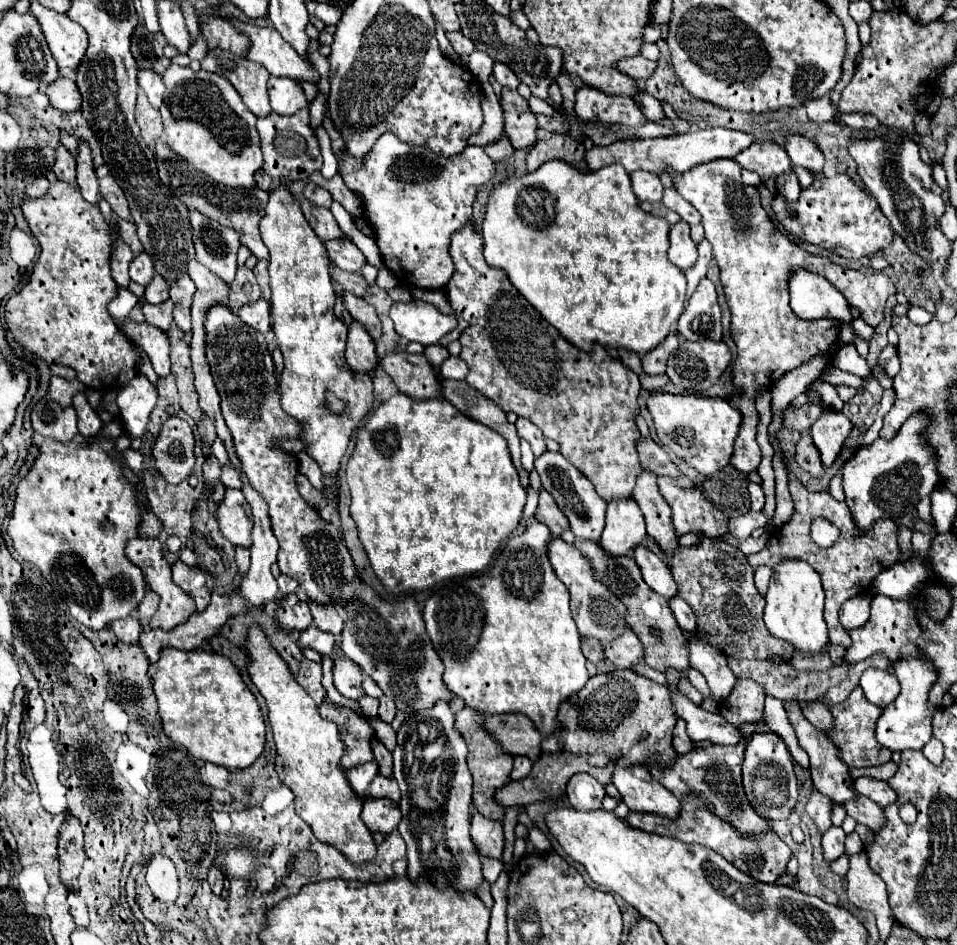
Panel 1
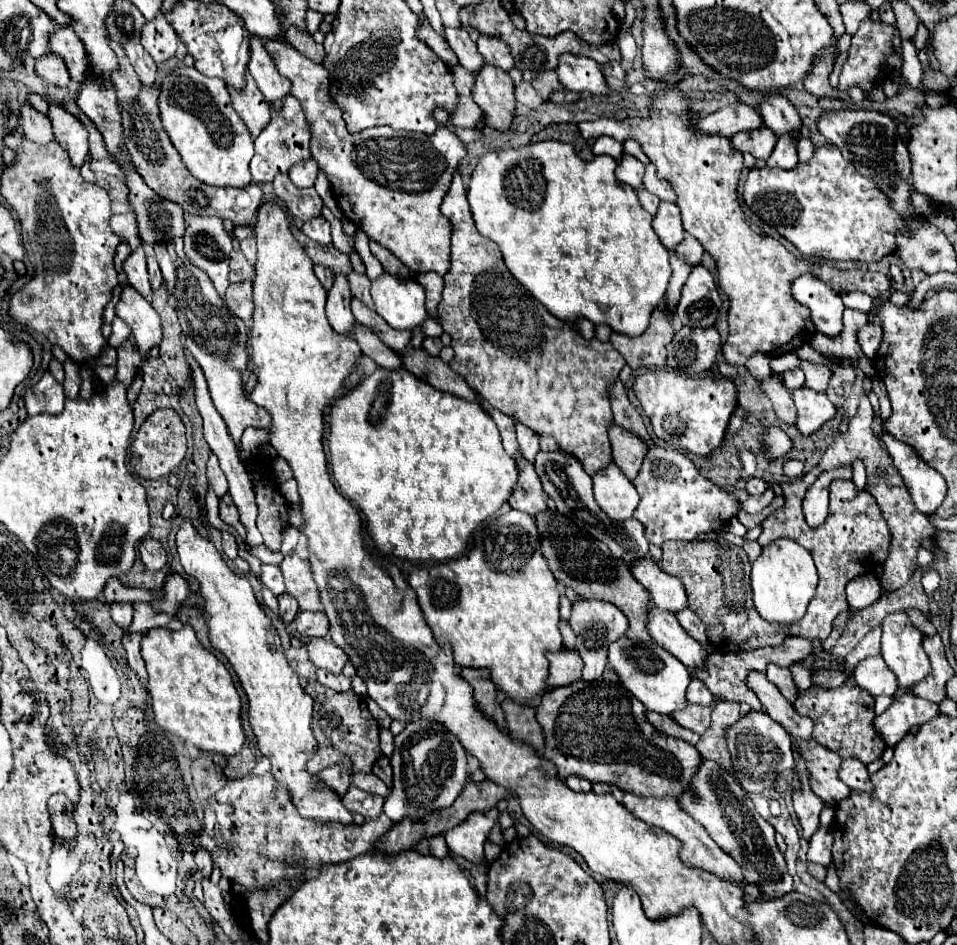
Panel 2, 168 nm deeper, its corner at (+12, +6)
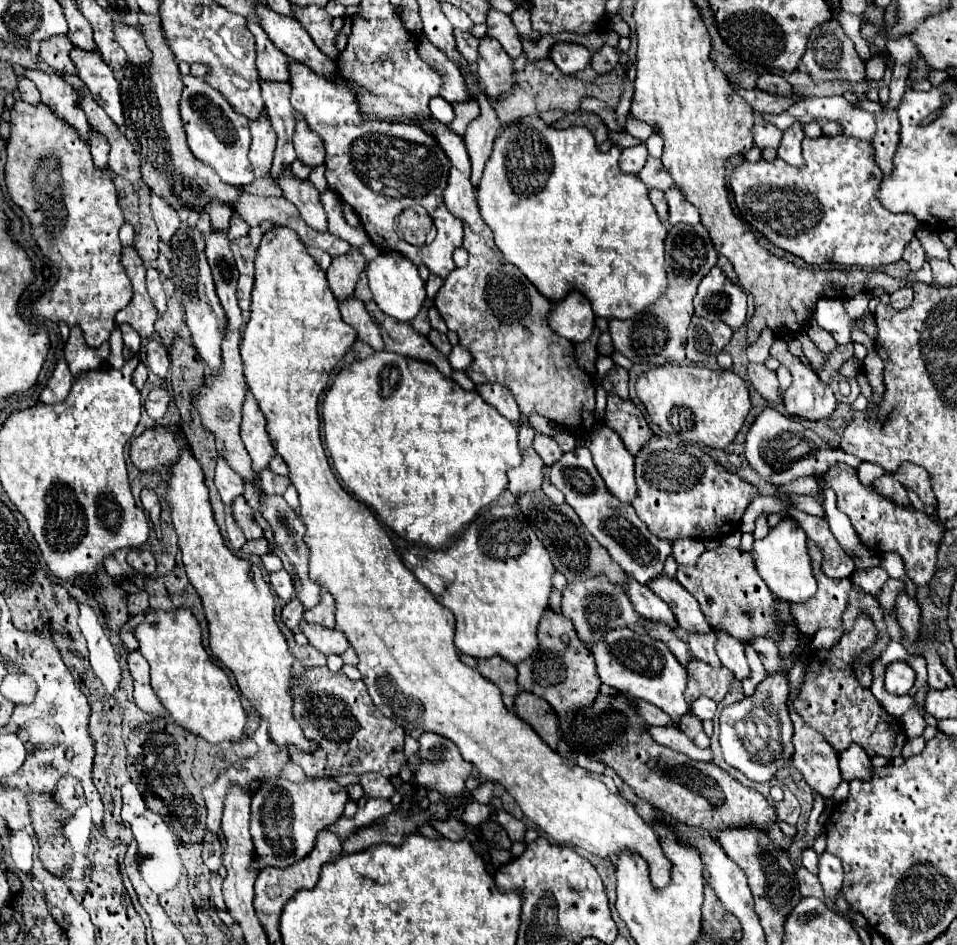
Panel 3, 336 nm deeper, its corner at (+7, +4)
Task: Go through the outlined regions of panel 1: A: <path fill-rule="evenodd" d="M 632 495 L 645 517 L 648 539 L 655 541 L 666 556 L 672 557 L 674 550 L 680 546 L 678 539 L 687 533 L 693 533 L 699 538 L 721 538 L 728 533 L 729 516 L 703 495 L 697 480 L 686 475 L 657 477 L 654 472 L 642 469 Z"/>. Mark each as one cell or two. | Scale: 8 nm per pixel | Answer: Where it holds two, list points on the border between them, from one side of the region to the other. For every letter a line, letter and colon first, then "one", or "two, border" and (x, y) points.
A: two, border (658, 477), (656, 479), (658, 492), (669, 508), (674, 534), (678, 538)

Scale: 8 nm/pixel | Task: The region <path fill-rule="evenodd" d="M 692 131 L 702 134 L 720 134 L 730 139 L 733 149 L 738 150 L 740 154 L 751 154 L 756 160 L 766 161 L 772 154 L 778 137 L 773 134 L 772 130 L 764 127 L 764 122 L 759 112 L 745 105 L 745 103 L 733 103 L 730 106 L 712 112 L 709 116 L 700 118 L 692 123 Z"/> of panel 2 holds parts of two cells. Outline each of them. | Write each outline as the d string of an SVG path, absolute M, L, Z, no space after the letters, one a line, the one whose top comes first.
M733 103L696 120L692 123L691 129L702 134L720 134L731 139L738 132L757 130L762 127L764 122L755 108L745 103Z
M766 127L757 128L745 132L738 132L730 139L733 149L738 150L740 154L751 154L756 160L766 161L772 154L778 137L772 130Z

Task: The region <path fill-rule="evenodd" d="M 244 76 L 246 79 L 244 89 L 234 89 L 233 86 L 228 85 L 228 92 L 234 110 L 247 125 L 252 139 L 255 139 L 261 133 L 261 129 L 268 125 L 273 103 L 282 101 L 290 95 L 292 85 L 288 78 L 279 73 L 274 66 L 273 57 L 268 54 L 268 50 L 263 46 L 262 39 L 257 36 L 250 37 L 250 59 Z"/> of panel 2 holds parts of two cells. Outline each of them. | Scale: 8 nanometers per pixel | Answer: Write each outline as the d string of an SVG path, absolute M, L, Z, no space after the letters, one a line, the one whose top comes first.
M250 37L250 59L248 69L265 101L272 104L290 95L291 82L279 73L274 66L273 57L263 46L262 39Z
M245 71L245 87L244 89L234 89L228 85L228 92L231 96L232 106L237 114L241 116L242 121L247 125L247 129L255 139L261 129L264 129L269 123L272 112L272 104L265 101L263 94L259 91L257 83L250 72Z

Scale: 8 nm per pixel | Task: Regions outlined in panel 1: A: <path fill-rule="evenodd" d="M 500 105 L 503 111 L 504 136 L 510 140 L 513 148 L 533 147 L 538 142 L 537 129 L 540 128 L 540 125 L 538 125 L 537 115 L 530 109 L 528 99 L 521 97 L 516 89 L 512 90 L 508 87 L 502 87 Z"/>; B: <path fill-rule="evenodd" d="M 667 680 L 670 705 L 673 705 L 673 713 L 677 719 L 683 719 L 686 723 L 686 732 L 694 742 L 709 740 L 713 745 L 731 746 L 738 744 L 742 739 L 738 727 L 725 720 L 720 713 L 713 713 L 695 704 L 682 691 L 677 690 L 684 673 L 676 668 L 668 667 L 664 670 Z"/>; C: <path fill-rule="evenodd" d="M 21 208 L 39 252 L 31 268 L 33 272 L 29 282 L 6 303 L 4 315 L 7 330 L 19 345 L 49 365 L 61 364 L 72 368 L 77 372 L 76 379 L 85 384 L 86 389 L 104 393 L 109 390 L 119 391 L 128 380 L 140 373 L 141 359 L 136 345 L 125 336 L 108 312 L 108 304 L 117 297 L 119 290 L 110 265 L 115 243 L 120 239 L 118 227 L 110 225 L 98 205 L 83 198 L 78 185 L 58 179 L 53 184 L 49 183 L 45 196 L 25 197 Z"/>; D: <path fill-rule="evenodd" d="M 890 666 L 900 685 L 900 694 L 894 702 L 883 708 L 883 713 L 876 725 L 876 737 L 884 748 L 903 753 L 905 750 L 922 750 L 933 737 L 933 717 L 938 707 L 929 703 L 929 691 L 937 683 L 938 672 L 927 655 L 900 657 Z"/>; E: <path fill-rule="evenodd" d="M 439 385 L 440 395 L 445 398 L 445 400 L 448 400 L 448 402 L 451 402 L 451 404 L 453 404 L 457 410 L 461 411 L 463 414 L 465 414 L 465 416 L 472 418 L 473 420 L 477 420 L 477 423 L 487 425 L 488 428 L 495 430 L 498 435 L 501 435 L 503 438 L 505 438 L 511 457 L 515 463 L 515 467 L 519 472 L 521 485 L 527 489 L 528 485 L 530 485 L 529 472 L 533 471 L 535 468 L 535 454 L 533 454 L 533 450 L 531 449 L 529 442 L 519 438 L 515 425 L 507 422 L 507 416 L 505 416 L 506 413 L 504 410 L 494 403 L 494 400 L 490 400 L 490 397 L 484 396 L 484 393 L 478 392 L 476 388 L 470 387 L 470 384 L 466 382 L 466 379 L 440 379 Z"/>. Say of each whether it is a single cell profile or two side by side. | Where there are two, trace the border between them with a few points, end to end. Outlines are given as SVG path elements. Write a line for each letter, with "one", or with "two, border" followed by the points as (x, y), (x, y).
A: one
B: one
C: one
D: one
E: two, border (520, 439), (518, 446), (520, 463), (528, 472)

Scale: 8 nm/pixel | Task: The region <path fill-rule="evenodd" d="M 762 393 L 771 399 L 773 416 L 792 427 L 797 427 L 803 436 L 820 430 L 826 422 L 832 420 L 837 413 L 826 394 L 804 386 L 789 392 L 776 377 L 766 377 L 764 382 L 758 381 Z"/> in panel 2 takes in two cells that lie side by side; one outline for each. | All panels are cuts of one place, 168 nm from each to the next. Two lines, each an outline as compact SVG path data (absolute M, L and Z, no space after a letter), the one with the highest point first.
M771 375L771 377L766 377L764 382L758 381L758 385L762 388L762 393L771 399L773 416L789 426L796 427L796 407L791 392L785 388L782 381Z
M807 386L794 390L791 396L797 412L796 427L803 436L811 436L820 430L837 413L837 408L826 394Z

